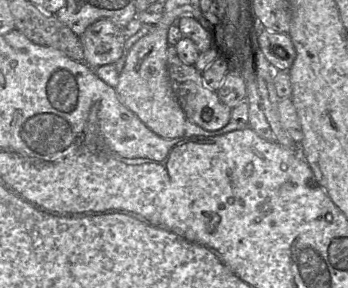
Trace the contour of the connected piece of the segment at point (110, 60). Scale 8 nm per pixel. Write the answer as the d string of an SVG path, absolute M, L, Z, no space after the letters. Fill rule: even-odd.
M99 19L79 36L84 63L91 68L114 64L123 54L124 30L109 19Z

